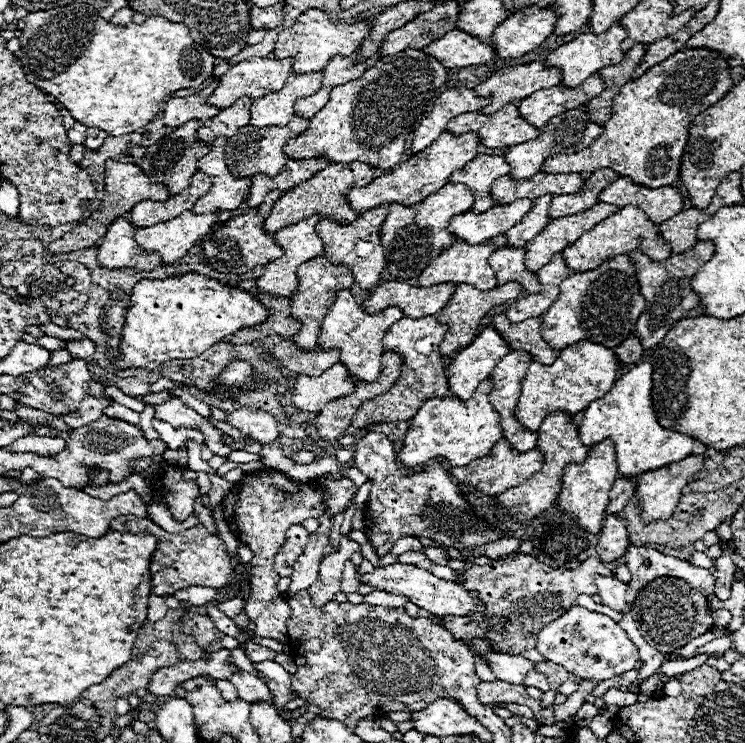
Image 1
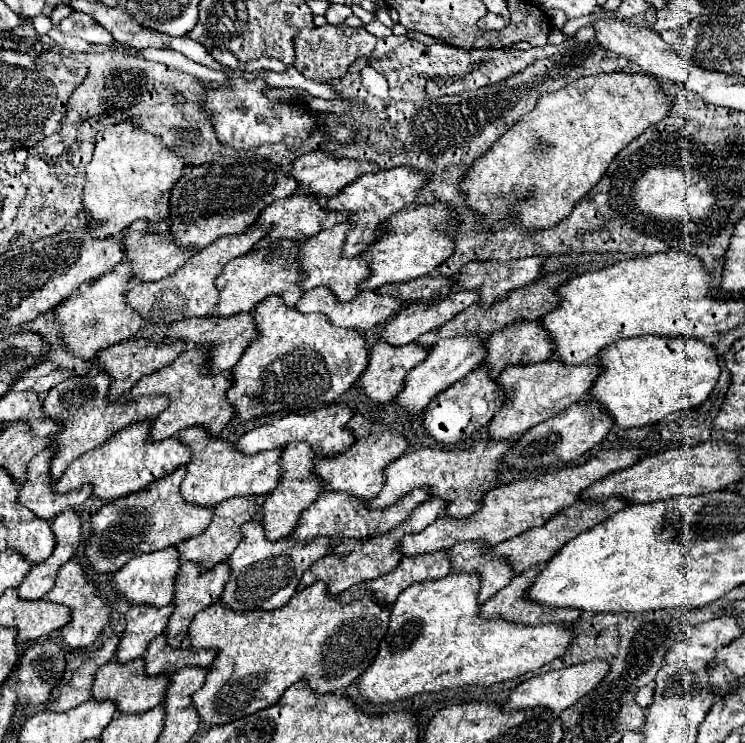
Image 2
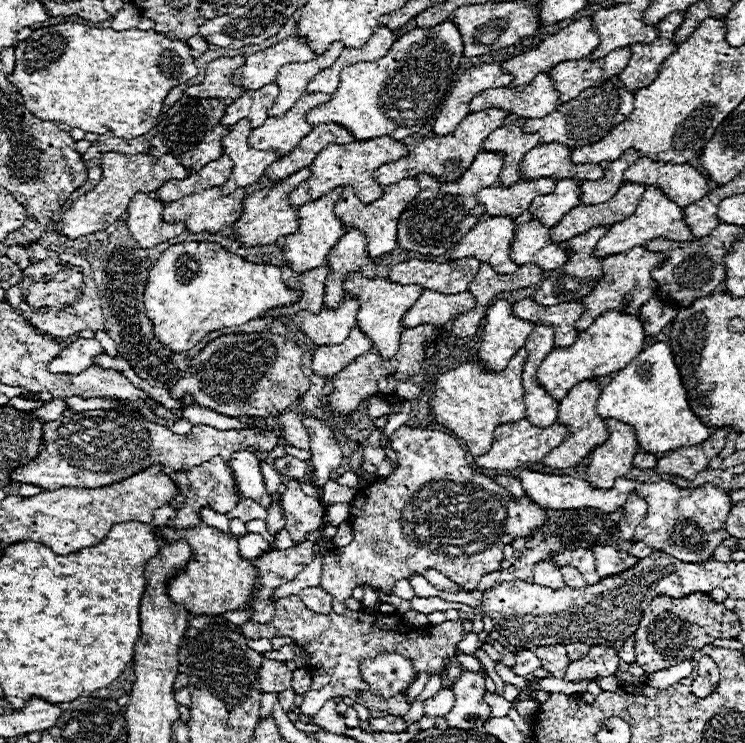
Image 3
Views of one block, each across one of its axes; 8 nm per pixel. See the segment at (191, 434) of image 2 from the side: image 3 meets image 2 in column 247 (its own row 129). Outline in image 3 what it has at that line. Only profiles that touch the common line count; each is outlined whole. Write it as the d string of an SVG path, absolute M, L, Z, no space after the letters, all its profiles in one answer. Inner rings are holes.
M488 108L488 110L472 112L472 114L468 114L468 118L464 118L464 122L460 122L460 126L452 134L426 138L414 150L410 150L404 158L380 166L376 170L376 180L386 188L386 186L390 186L390 184L394 184L402 178L418 176L418 174L426 172L426 174L432 174L432 176L440 178L442 182L454 182L474 162L474 158L482 150L482 144L488 138L488 134L494 132L496 128L500 128L500 126L504 126L506 118L508 118L508 112L502 110L502 108Z

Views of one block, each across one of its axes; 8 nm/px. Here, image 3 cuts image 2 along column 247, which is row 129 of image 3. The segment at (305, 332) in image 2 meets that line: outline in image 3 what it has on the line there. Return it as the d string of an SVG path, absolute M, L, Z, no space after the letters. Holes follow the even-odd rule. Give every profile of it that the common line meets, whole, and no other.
M452 20L432 28L414 28L400 36L384 58L348 66L340 76L340 86L334 96L326 104L312 108L308 122L314 126L328 122L340 124L348 128L356 140L378 136L404 140L440 112L456 80L456 68L462 56L462 36Z

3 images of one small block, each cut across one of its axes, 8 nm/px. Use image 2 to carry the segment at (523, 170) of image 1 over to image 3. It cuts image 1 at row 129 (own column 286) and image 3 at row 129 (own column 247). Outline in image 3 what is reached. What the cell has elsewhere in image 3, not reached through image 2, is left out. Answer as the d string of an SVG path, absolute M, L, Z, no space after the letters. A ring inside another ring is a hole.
M618 74L610 76L604 84L586 88L578 98L560 104L554 112L544 118L530 118L524 122L524 132L540 132L540 142L560 142L574 148L584 144L594 144L596 140L604 138L618 122L624 122L634 108L634 92L620 84Z

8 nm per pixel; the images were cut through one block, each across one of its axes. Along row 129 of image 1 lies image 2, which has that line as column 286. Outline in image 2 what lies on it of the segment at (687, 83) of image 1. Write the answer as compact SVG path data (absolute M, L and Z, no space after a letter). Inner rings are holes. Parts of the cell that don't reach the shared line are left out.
M312 584L308 590L296 592L288 604L276 612L228 612L222 604L212 604L198 612L188 628L188 642L192 650L216 652L214 662L208 668L204 686L192 694L192 704L200 716L202 726L222 726L246 718L258 710L278 704L286 688L296 682L308 682L316 694L336 694L350 686L376 656L378 642L388 628L390 608L372 600L372 596L354 600L346 606L326 596L324 584Z

